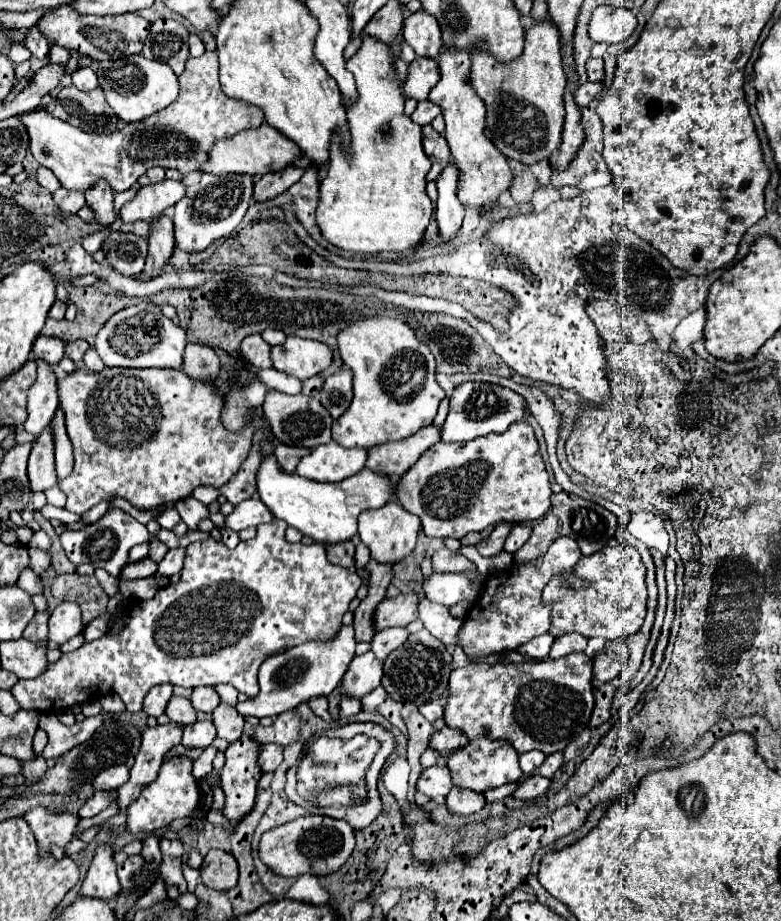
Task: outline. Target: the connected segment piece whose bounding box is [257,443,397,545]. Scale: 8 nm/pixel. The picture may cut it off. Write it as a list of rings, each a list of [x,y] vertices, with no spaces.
[[[263,443],[263,449],[267,455],[257,475],[257,491],[261,501],[273,511],[277,519],[283,519],[287,525],[299,529],[303,535],[319,543],[337,545],[343,541],[351,541],[357,535],[359,513],[387,505],[397,491],[395,481],[383,477],[381,473],[373,473],[371,469],[363,469],[357,475],[335,485],[317,485],[315,481],[305,481],[303,477],[297,477],[297,473],[283,473],[275,461],[271,447]]]

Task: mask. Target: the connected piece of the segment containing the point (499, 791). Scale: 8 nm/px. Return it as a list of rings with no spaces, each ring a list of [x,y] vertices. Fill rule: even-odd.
[[[503,785],[503,787],[495,787],[495,789],[489,789],[489,791],[485,791],[483,795],[485,795],[485,799],[489,801],[489,803],[493,803],[493,801],[501,801],[501,799],[505,799],[505,797],[509,797],[509,795],[513,795],[513,789],[517,789],[519,785]]]

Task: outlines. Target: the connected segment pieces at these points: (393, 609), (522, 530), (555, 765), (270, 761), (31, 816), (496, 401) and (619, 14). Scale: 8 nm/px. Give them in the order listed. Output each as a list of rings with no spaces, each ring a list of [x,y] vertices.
[[[397,595],[393,599],[383,599],[375,613],[377,631],[387,627],[407,627],[411,621],[417,619],[417,595]]]
[[[521,523],[515,525],[515,527],[511,529],[507,541],[505,541],[504,550],[509,553],[515,553],[515,551],[527,543],[529,535],[531,535],[531,527],[529,527],[529,525],[521,525]]]
[[[553,753],[549,755],[541,769],[537,769],[537,775],[543,775],[543,777],[553,777],[557,771],[561,771],[565,767],[565,755],[563,753]]]
[[[267,745],[261,753],[259,753],[259,769],[261,773],[273,773],[277,771],[277,767],[283,761],[283,749],[277,749],[277,745]]]
[[[35,807],[23,817],[37,841],[37,851],[41,857],[51,855],[53,847],[65,847],[71,841],[79,817],[73,815],[51,815],[43,807]]]
[[[481,381],[461,383],[451,393],[451,409],[445,419],[445,425],[441,427],[441,441],[453,443],[453,441],[469,441],[475,437],[485,437],[489,433],[505,433],[509,425],[523,421],[525,415],[527,415],[527,401],[523,397],[517,397],[517,393],[507,387]]]
[[[601,5],[593,11],[589,23],[589,37],[597,43],[621,43],[637,27],[635,13],[631,9],[615,9],[611,5]]]

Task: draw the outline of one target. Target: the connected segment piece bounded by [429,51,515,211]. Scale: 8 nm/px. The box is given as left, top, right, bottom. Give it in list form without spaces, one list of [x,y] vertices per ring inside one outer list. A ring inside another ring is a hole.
[[[443,51],[439,55],[439,71],[441,81],[431,89],[429,101],[437,103],[443,109],[445,117],[445,139],[451,149],[453,165],[459,171],[459,187],[457,197],[465,207],[475,207],[479,211],[487,211],[497,203],[499,195],[509,191],[513,185],[513,171],[507,163],[507,157],[497,151],[497,147],[485,137],[485,103],[475,93],[471,85],[471,57],[469,53],[449,53]]]

